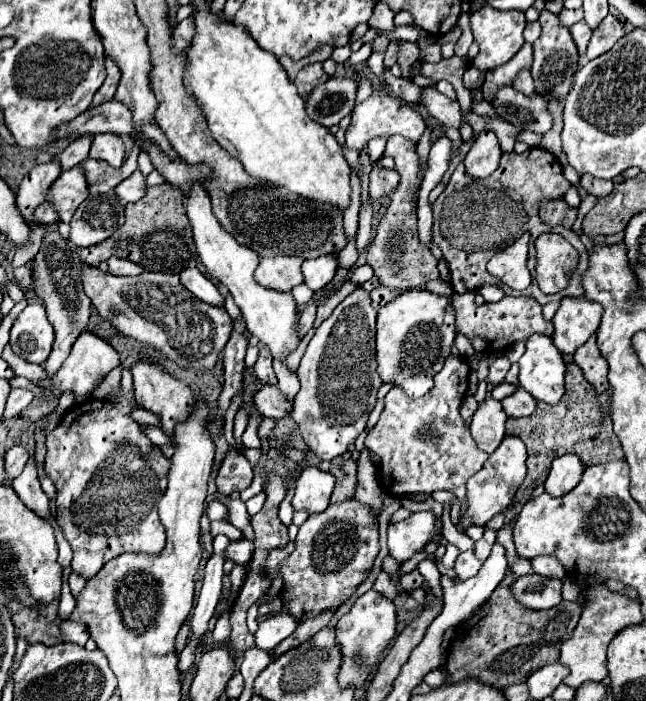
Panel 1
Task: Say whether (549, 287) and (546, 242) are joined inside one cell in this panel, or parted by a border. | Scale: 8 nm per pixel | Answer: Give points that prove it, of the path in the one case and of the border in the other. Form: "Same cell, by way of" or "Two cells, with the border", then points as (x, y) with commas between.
Same cell, by way of (549, 265)

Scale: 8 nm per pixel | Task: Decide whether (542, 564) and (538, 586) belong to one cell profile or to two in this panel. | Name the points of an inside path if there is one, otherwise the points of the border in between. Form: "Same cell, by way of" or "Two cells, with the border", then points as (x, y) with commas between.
Two cells, with the border (533, 573), (538, 574), (539, 576), (544, 576), (546, 579), (550, 578), (563, 581)

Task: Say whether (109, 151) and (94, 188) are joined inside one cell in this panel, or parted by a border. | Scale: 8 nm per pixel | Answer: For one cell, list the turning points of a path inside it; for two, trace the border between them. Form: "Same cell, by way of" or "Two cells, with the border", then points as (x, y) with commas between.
Two cells, with the border (90, 157), (104, 160), (107, 164), (117, 169), (121, 168), (124, 164), (128, 150)

